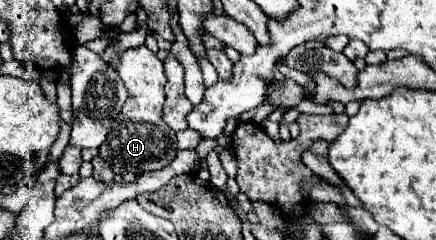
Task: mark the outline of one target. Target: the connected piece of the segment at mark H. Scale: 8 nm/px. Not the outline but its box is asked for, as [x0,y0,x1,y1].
[98,46,176,182]

